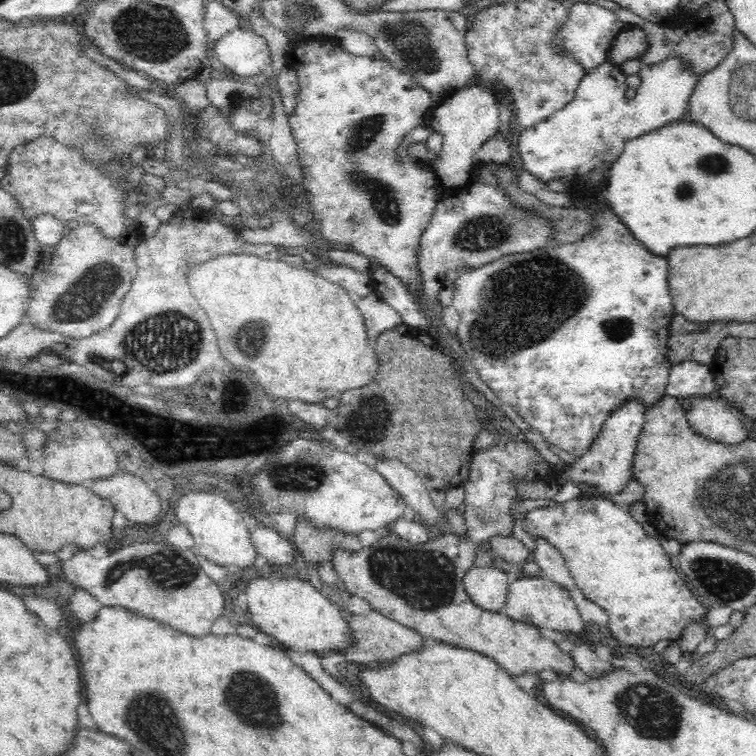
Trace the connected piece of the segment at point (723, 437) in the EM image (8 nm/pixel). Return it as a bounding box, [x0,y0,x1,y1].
[686,396,754,444]

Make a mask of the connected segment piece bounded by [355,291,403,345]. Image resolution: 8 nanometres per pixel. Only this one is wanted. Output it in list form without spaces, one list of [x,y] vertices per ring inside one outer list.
[[[374,291],[364,298],[355,299],[356,307],[362,311],[368,341],[373,345],[377,338],[390,330],[396,328],[403,320],[402,317],[384,299],[380,298]]]

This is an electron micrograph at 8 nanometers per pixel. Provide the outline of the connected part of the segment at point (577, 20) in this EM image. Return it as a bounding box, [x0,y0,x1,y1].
[552,2,627,72]

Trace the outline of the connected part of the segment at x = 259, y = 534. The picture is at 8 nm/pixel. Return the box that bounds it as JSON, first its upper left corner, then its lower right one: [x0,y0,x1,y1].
[250,520,296,565]

